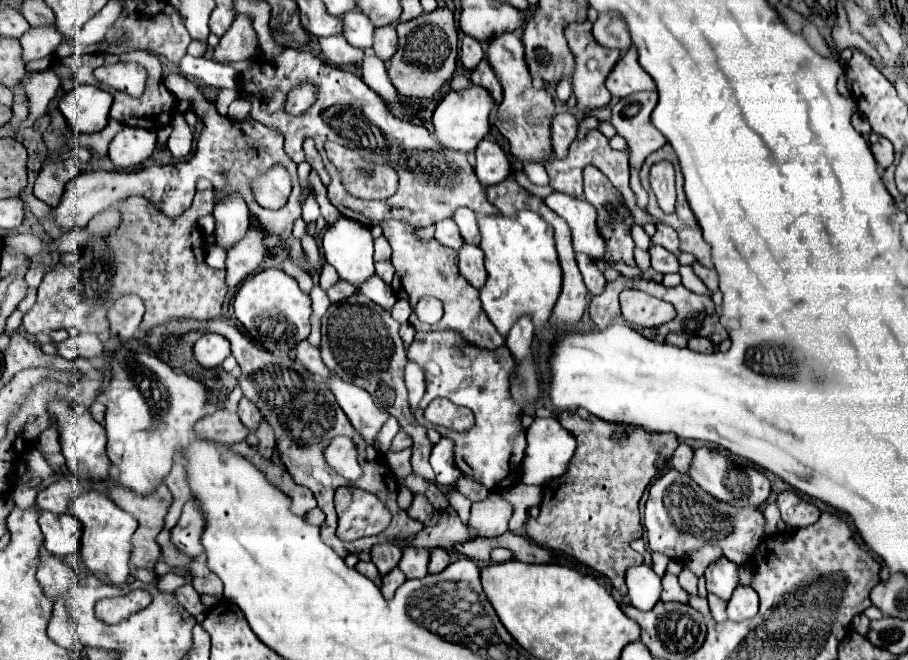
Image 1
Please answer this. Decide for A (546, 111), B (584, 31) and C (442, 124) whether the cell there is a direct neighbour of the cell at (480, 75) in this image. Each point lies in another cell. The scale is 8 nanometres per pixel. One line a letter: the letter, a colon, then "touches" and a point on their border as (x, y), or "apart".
A: touches (497, 78)
B: apart
C: touches (488, 91)

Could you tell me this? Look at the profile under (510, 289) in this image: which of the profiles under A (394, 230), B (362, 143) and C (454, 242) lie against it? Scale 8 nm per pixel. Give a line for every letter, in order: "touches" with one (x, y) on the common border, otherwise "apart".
A: touches (488, 316)
B: touches (487, 214)
C: apart

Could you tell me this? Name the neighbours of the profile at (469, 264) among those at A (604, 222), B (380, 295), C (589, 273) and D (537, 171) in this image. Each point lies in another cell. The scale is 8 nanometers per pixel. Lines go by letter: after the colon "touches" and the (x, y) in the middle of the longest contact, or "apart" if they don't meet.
A: apart
B: apart
C: apart
D: apart

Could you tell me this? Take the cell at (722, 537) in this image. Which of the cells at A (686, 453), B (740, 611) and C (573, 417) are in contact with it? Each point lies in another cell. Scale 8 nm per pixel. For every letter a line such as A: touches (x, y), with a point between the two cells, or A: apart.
A: touches (678, 470)
B: apart
C: touches (642, 524)

